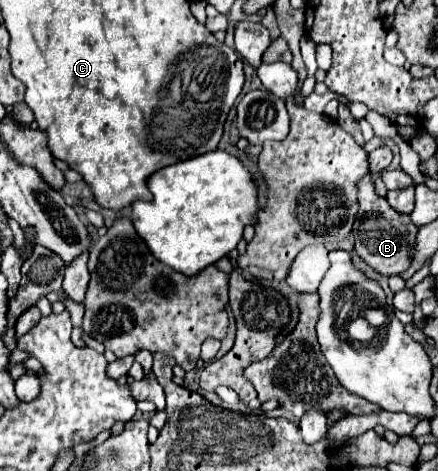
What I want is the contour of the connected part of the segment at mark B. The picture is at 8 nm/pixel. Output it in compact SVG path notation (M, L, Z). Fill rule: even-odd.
M365 174L357 182L357 194L359 194L359 212L353 226L355 236L355 250L361 256L365 264L369 264L373 270L377 270L383 276L397 276L411 264L409 252L415 244L417 226L411 226L411 218L403 214L395 214L385 198L379 198L371 186L371 176Z

